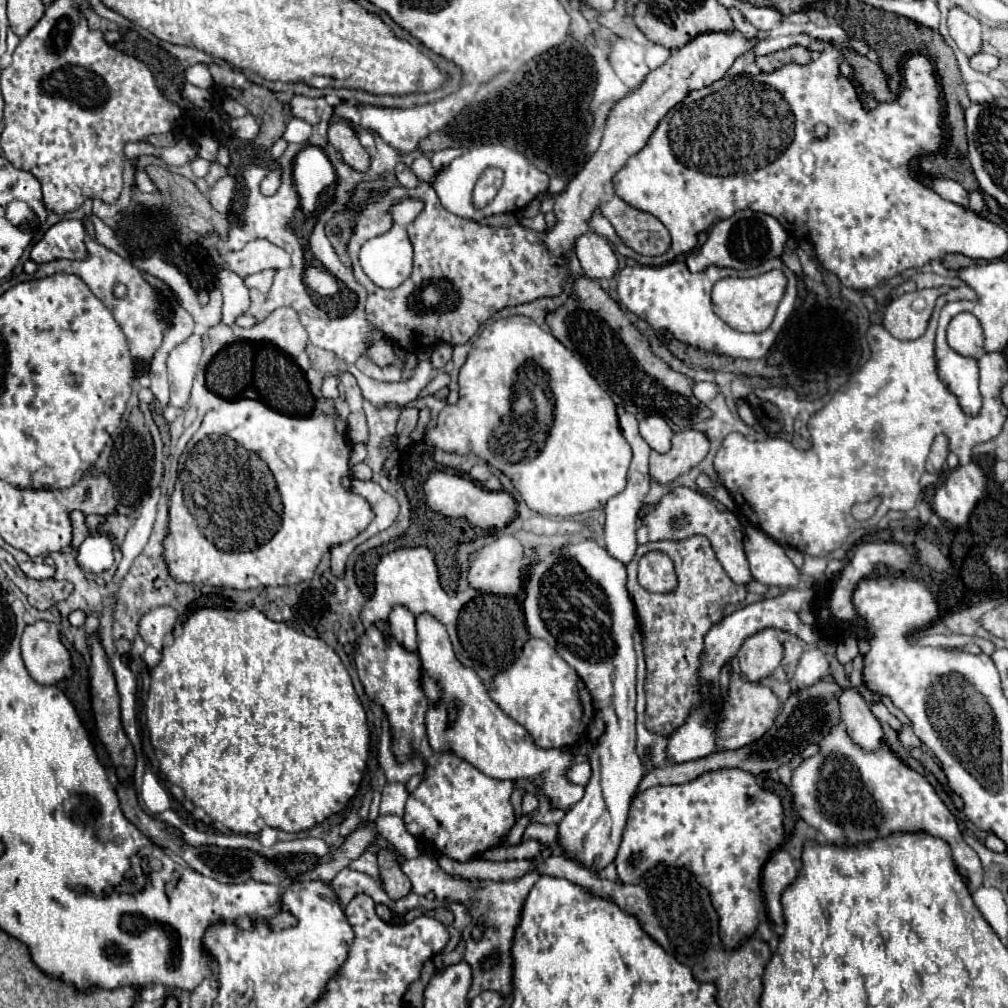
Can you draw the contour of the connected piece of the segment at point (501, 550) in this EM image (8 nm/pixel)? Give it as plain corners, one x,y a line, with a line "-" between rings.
502,536
474,554
468,582
472,588
494,594
518,594
526,568
522,544
514,536

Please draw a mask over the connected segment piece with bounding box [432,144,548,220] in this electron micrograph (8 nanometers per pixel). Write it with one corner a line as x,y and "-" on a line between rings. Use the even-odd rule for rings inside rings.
488,144
488,146
476,146
470,148
466,154
458,156
456,160
450,162
450,166
446,166
444,170
440,170
434,178
434,190
442,202
442,206
462,218
474,218
474,220
482,220
486,216
492,214
502,214
502,212
518,212
522,208
526,208
530,204
530,200
534,200
536,196
544,194
548,190
548,176
540,170
536,170
520,152
508,150
502,144
-
486,168
500,168
504,172
504,184
498,190
498,194
494,196
494,200
490,204
486,204
484,208
474,208
472,206
472,190
474,184
478,182
478,176
482,176
482,172

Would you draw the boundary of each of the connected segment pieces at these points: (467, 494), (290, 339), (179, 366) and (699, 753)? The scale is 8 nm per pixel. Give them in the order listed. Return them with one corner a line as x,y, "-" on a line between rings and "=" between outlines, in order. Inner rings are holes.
444,472
430,474
424,484
424,492
426,492
426,502
434,512
436,512
436,504
442,504
444,516
464,516
472,526
478,526
482,530
503,528
516,518
516,500
510,492
484,490
476,486
472,480
454,474
444,474
=
276,308
266,320
256,324
254,328
240,330
240,338
272,342
294,358
302,354
308,344
306,328
302,326
300,316
294,308
=
192,334
188,340
178,344
166,360
168,380
170,380
170,404
180,408
186,406
186,400
192,390
192,380
198,370
202,356
202,336
=
709,705
696,710
684,726
680,726
666,746
670,762
690,762
714,752
714,712
-
713,718
713,724
712,724

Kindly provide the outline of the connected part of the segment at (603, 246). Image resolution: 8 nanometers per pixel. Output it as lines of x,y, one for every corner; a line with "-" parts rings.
596,232
582,234
574,244
574,252
586,276
600,280
600,278
612,278
616,274
618,260
604,236

